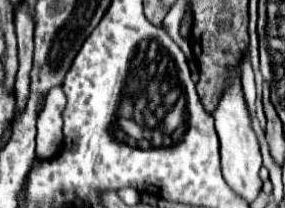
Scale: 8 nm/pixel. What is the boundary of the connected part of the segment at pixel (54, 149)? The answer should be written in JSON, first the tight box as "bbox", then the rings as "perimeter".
{"bbox":[36,87,66,159],"perimeter":[[[54,87],[44,103],[44,109],[38,115],[38,135],[36,135],[36,155],[40,159],[50,159],[58,153],[62,145],[62,109],[66,97],[62,87]]]}

